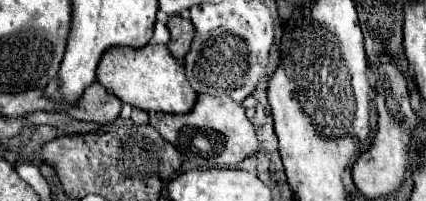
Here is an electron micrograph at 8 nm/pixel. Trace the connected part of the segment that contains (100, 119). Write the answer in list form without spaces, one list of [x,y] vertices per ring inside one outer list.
[[[93,83],[85,89],[83,97],[73,109],[65,109],[73,119],[93,121],[97,125],[113,125],[121,113],[121,101],[113,97],[101,83]]]

